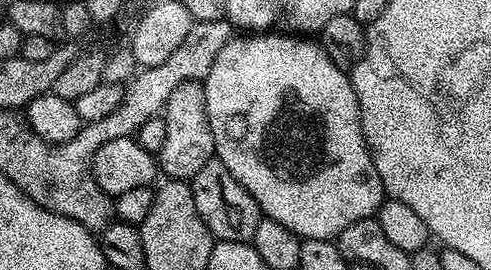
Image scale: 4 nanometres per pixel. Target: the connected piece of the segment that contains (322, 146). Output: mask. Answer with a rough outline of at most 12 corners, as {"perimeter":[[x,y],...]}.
{"perimeter":[[304,35],[233,36],[215,156],[330,241],[386,194],[351,76]]}

